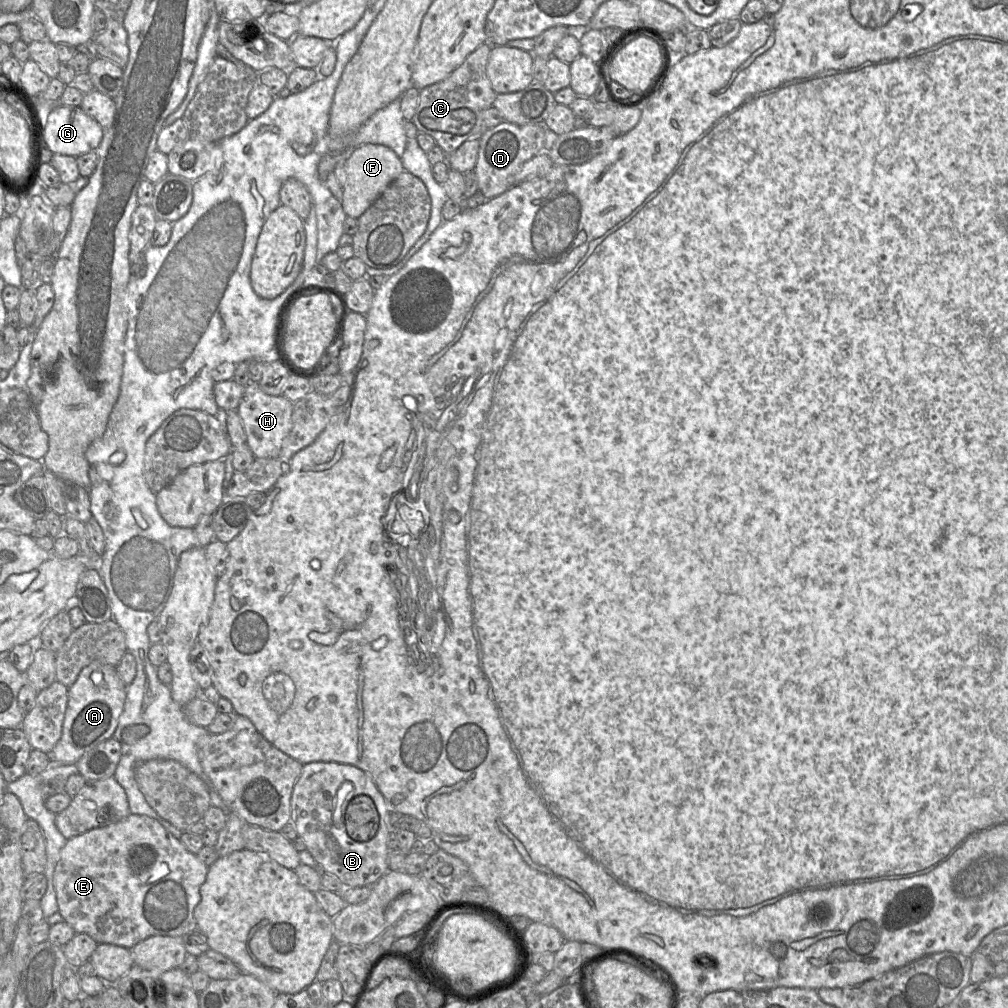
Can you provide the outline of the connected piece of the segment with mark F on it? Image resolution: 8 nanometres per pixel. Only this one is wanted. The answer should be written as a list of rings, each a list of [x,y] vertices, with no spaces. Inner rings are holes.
[[[363,144],[344,158],[347,180],[342,189],[341,205],[346,216],[358,219],[401,173],[405,171],[401,158],[380,144]]]

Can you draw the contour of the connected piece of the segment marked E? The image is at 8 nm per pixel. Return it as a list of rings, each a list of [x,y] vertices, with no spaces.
[[[130,813],[117,823],[67,840],[53,874],[58,912],[76,933],[88,934],[98,944],[130,949],[150,936],[183,936],[197,928],[194,910],[201,899],[200,887],[208,867],[158,820]]]

